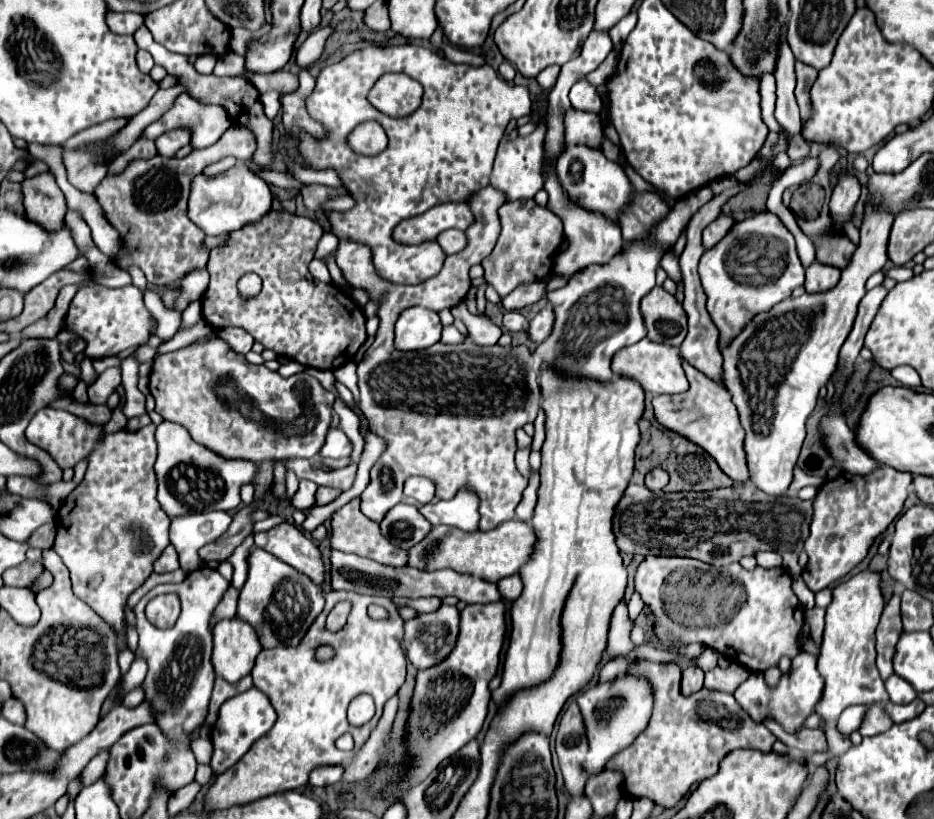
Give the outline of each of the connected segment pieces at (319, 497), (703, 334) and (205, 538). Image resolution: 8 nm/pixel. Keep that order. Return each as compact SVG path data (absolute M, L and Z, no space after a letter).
M322 486L322 488L318 488L318 492L316 492L316 506L328 504L328 502L336 500L338 496L340 496L340 490L334 490L334 488L326 488L326 486Z
M730 188L726 192L722 192L720 196L714 196L708 204L704 204L688 222L688 242L686 242L686 248L684 252L680 254L680 270L682 270L682 282L684 282L684 288L686 288L686 298L684 298L684 310L688 314L688 336L686 340L682 342L680 346L680 352L684 356L686 362L690 362L694 368L698 368L700 372L704 372L708 378L714 378L716 382L720 382L720 372L722 372L722 354L718 350L718 330L716 326L712 324L710 316L708 316L708 310L706 310L706 294L702 290L702 284L700 284L700 278L698 278L698 272L696 272L696 266L698 266L698 260L700 256L704 254L704 248L702 248L702 230L714 220L718 218L720 214L720 208L722 204L736 196L738 190L736 188Z
M224 510L220 512L204 512L202 516L178 516L172 518L170 524L170 542L180 556L180 568L190 574L204 566L198 550L228 530L232 524L232 516Z

